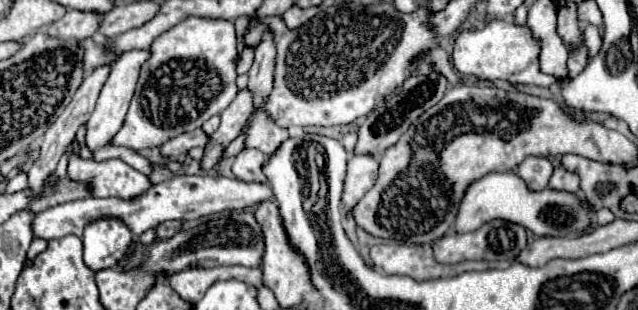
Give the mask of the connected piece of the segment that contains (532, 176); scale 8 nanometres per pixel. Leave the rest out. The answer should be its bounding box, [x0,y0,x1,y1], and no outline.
[517,156,553,190]

